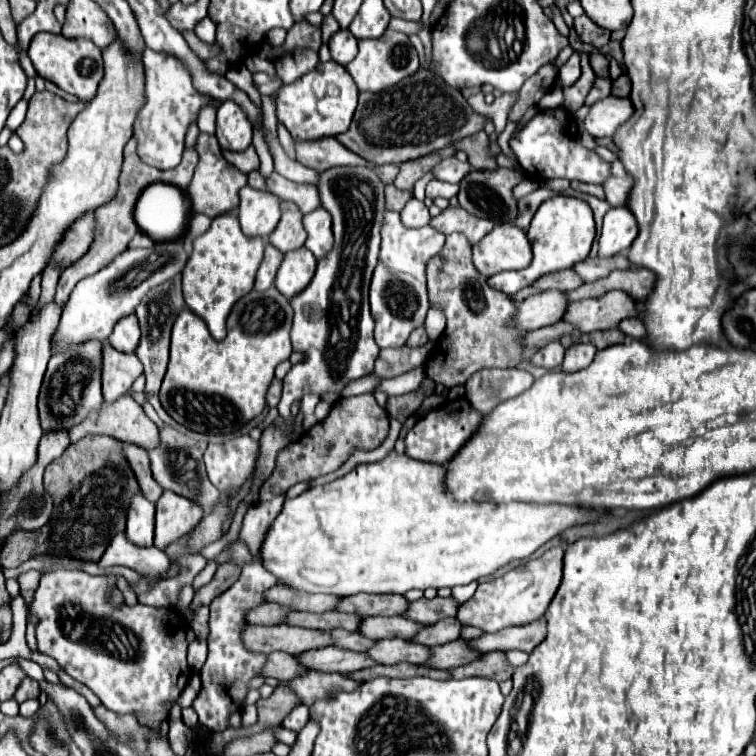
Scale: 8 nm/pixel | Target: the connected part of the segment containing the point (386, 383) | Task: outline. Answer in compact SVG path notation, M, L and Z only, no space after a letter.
M424 364L410 370L408 374L402 374L398 378L392 378L392 380L382 380L378 390L384 390L388 396L394 396L394 394L406 394L406 392L412 392L412 390L418 390L422 380L426 378L426 368Z

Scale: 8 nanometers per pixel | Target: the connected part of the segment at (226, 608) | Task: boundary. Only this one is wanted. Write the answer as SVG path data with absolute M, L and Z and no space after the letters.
M252 562L250 566L242 568L242 574L234 582L234 586L210 604L208 660L200 670L202 690L196 696L192 708L198 714L198 722L204 724L212 732L222 732L228 726L226 722L228 722L230 712L242 708L242 700L246 696L246 682L258 676L258 670L266 662L264 654L254 654L254 652L244 650L244 644L240 640L240 630L246 624L242 614L250 606L258 606L258 602L264 602L264 596L262 596L264 590L272 588L274 584L276 584L276 578L264 566L258 566L258 562Z

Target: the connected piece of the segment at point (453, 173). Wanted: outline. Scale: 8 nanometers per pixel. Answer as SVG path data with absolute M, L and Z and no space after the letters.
M452 156L452 158L444 158L442 162L438 162L432 168L432 174L436 180L458 184L470 170L472 170L472 166L468 162L458 162L458 158Z

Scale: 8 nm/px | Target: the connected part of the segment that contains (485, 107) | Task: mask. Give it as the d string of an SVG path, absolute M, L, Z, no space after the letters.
M478 92L471 96L467 101L470 106L474 108L474 111L480 112L480 114L484 114L484 116L488 116L488 118L494 122L496 132L500 134L507 124L508 112L510 112L514 100L516 100L516 94L502 94L502 96L496 98L492 104L484 104L484 95Z

